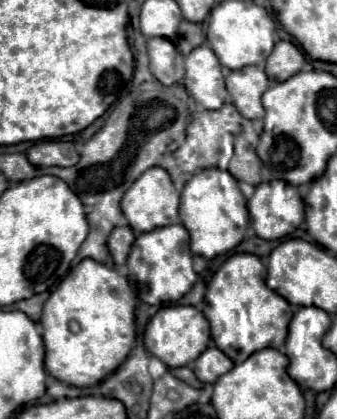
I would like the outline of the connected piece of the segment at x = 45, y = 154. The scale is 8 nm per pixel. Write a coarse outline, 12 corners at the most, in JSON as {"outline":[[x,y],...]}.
{"outline":[[43,140],[27,150],[33,166],[75,166],[71,142]]}

